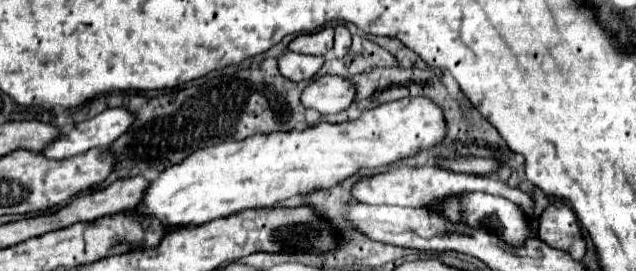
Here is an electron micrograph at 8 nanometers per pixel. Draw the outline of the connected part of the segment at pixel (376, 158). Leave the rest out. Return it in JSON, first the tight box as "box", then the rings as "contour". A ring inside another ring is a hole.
{"box":[137,96,447,228],"contour":[[[415,96],[415,98],[385,102],[381,106],[365,110],[357,120],[349,120],[349,122],[339,122],[339,124],[319,122],[301,132],[291,130],[291,132],[275,132],[275,134],[255,134],[241,142],[221,142],[217,146],[195,150],[181,164],[169,166],[165,172],[161,172],[159,178],[149,184],[143,202],[137,206],[137,212],[157,218],[167,228],[201,226],[215,218],[237,214],[241,210],[269,208],[291,196],[307,196],[315,190],[337,186],[363,168],[373,170],[373,168],[389,166],[397,160],[411,158],[423,150],[435,148],[443,142],[445,134],[447,134],[447,124],[445,124],[443,108],[427,96]]]}

